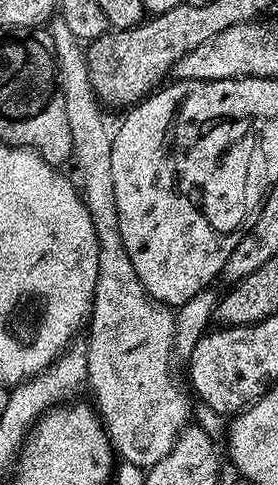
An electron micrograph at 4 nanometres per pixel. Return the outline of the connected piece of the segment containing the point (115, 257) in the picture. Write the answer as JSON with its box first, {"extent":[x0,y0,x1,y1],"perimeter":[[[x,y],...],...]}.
{"extent":[48,17,191,469],"perimeter":[[[54,17],[49,20],[48,30],[52,41],[54,42],[54,52],[58,58],[58,79],[60,80],[60,90],[64,93],[64,110],[68,112],[68,133],[72,133],[72,145],[74,146],[73,162],[78,162],[78,175],[82,178],[80,182],[80,194],[85,202],[86,208],[90,211],[90,216],[94,222],[96,229],[96,237],[98,238],[98,281],[94,290],[94,305],[90,308],[90,317],[88,320],[88,328],[90,327],[90,335],[86,339],[86,356],[88,357],[88,365],[86,366],[86,377],[88,387],[94,390],[93,402],[96,404],[96,410],[101,418],[103,425],[106,427],[106,434],[110,437],[110,444],[119,456],[122,455],[134,467],[142,467],[141,469],[149,469],[152,465],[156,465],[156,461],[160,461],[174,447],[175,441],[179,435],[186,430],[190,419],[190,399],[191,396],[185,395],[182,392],[180,384],[174,380],[174,371],[170,368],[170,361],[175,358],[173,349],[174,321],[175,312],[167,307],[164,303],[157,303],[149,293],[144,289],[144,285],[136,277],[136,271],[132,269],[132,261],[130,255],[124,249],[124,241],[120,233],[120,221],[118,220],[118,210],[116,209],[116,193],[112,189],[112,131],[111,128],[106,128],[106,119],[102,116],[100,101],[94,93],[94,86],[90,81],[90,70],[85,63],[85,52],[83,44],[76,38],[72,37],[72,33],[68,30],[68,25],[64,25],[61,17]]]}

